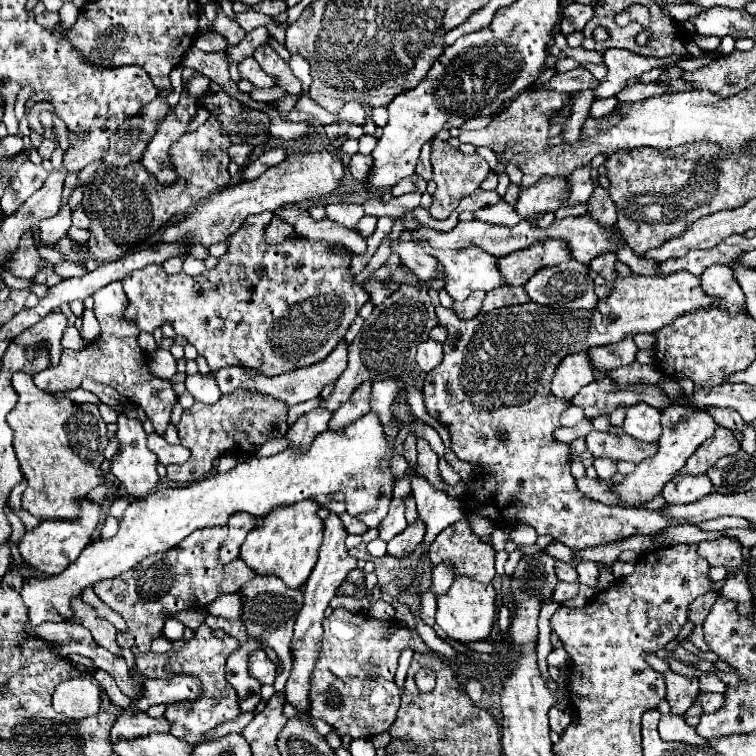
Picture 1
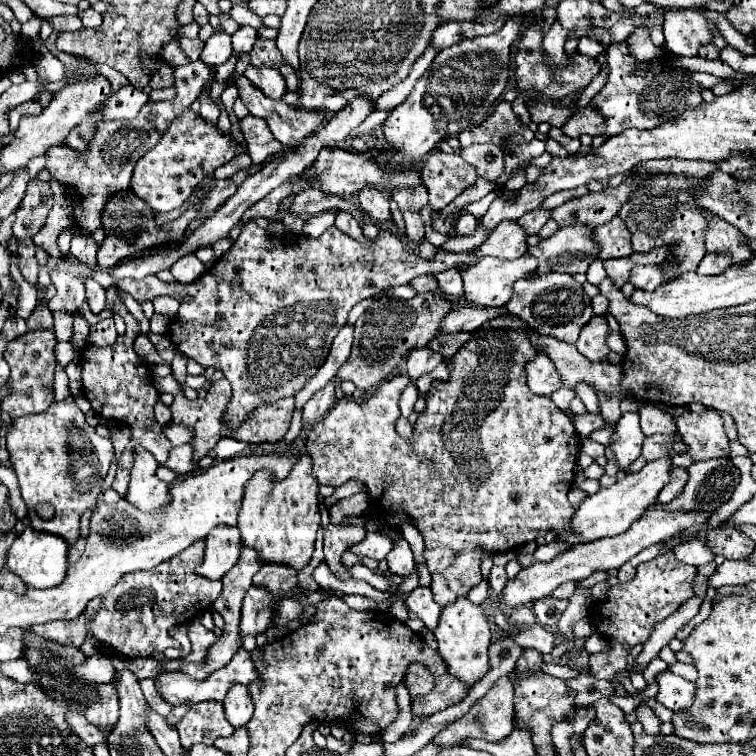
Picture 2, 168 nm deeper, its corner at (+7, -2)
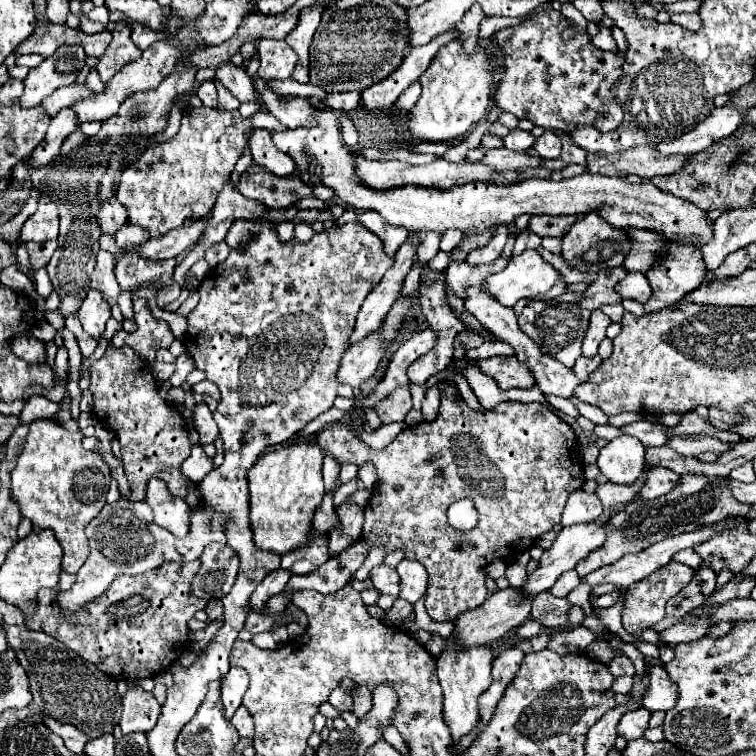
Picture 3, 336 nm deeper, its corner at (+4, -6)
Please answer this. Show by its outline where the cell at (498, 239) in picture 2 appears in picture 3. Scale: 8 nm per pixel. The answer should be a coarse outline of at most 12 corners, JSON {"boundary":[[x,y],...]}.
{"boundary":[[510,259],[472,267],[452,263],[444,287],[464,299],[468,287],[484,289],[484,277],[502,271]]}

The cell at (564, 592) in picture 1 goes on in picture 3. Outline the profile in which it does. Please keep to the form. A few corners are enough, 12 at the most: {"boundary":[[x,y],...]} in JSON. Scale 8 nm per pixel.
{"boundary":[[578,573],[560,575],[548,589],[556,597],[566,597],[578,583]]}

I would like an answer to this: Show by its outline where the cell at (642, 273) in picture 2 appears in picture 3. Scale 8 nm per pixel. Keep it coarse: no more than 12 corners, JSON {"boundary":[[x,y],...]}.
{"boundary":[[628,273],[616,291],[622,299],[646,303],[652,295],[646,275]]}

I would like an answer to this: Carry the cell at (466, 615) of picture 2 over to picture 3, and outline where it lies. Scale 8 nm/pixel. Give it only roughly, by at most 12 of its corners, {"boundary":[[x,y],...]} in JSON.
{"boundary":[[446,645],[436,675],[452,743],[476,729],[492,651]]}

